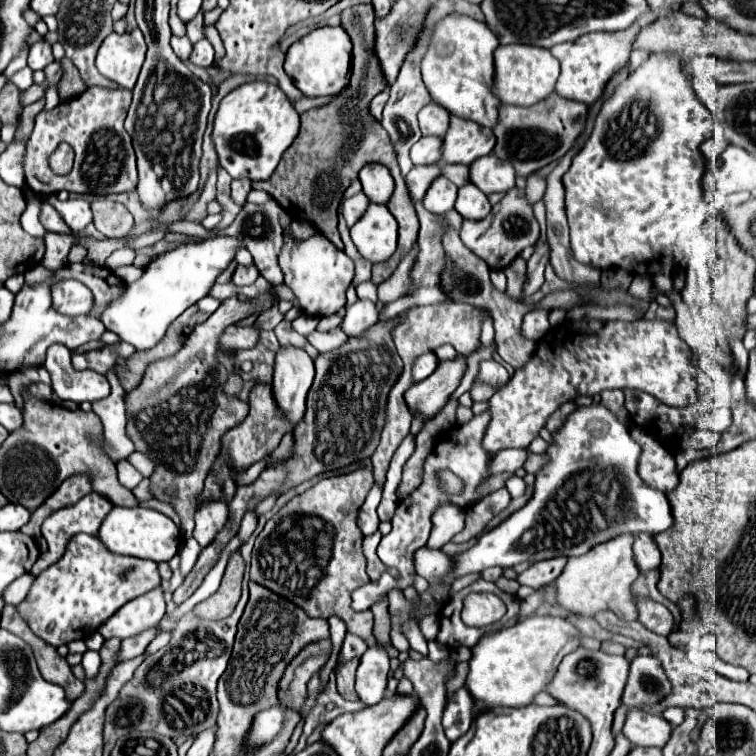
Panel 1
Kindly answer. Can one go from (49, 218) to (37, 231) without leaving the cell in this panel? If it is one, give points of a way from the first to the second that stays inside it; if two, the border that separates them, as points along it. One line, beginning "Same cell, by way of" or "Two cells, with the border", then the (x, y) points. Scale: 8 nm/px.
Two cells, with the border (44, 199), (43, 203), (41, 204), (39, 220), (47, 232)

